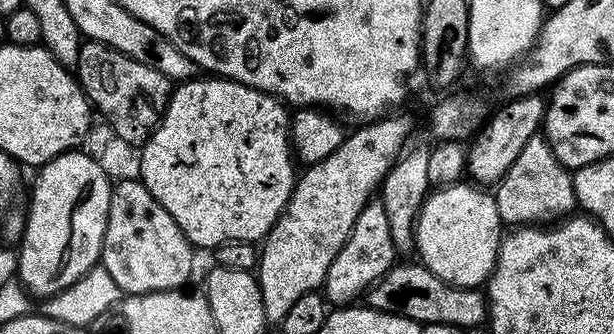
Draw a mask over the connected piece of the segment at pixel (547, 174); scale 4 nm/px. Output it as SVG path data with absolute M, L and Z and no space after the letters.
M538 132L524 144L518 158L497 183L496 189L494 197L499 218L501 223L508 226L534 224L545 221L545 217L548 220L562 218L569 215L577 205L575 179L571 171L568 172L556 160L551 146Z

